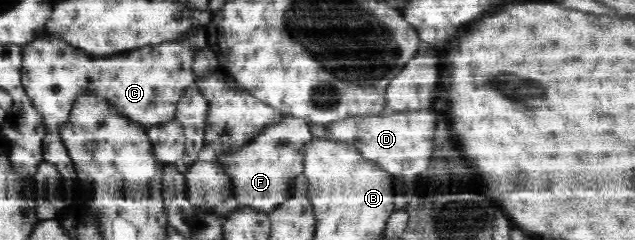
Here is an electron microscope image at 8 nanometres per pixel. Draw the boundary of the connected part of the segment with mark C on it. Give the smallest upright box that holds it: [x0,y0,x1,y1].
[21,35,194,134]

